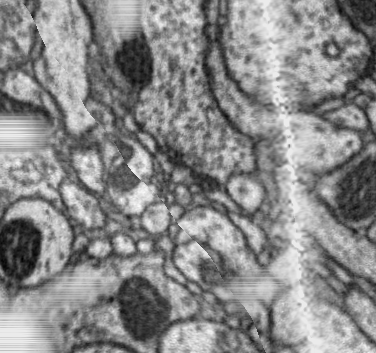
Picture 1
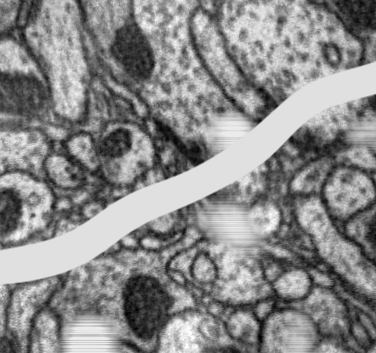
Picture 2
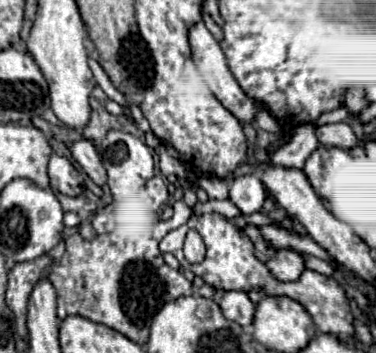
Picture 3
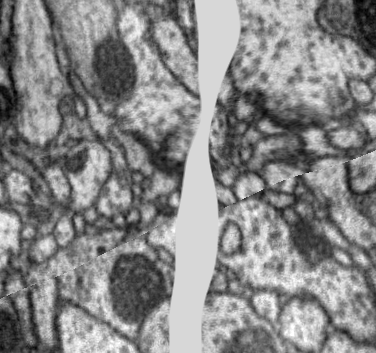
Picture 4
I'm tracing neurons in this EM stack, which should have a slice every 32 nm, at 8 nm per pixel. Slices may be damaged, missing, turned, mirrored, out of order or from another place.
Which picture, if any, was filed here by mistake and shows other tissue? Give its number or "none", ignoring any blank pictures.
none

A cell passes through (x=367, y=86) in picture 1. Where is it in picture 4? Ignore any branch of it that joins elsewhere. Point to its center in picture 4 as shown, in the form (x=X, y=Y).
(x=362, y=94)

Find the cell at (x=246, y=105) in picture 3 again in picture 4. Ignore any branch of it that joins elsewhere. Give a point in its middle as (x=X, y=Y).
(x=178, y=55)

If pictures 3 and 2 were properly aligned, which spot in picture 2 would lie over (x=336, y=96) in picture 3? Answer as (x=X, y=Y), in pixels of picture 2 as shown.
(x=347, y=117)

